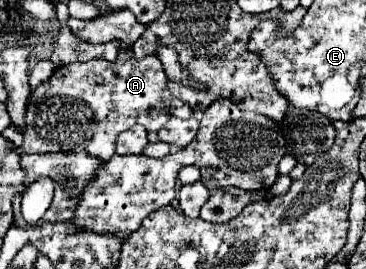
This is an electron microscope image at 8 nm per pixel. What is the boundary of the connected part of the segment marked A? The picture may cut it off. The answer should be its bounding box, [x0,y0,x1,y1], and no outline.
[23,50,171,160]

